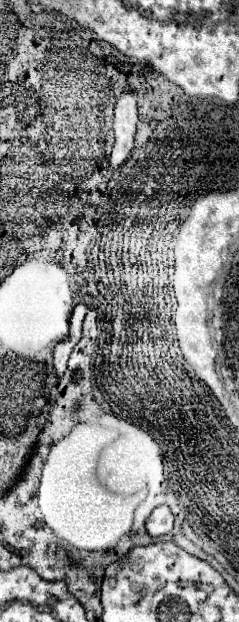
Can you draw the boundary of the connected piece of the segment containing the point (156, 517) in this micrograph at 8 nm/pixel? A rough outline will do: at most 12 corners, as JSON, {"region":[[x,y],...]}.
{"region":[[158,506],[146,520],[154,538],[172,530],[174,516],[168,506]]}

